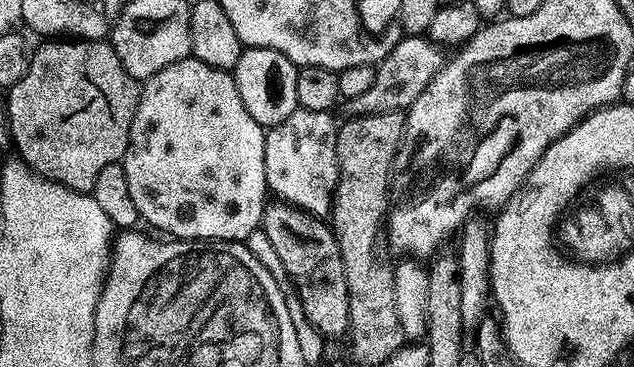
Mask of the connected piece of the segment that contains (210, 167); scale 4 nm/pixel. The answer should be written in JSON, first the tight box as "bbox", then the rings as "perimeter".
{"bbox":[120,58,268,241],"perimeter":[[[193,58],[164,66],[164,70],[141,85],[128,150],[120,161],[139,217],[159,228],[159,233],[179,240],[246,241],[248,234],[260,227],[268,203],[264,170],[266,133],[267,129],[248,114],[227,69]]]}

